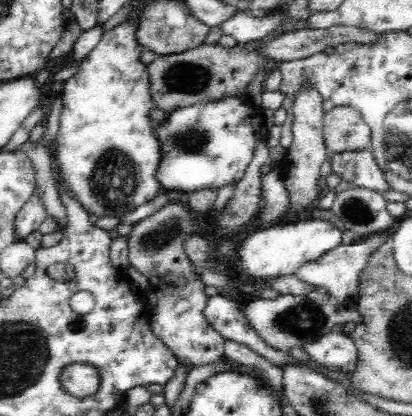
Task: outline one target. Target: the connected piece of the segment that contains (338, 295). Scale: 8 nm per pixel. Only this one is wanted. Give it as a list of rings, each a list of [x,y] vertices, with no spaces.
[[[383,230],[369,234],[367,237],[357,239],[349,245],[340,245],[335,249],[329,250],[323,257],[320,257],[314,262],[309,262],[300,266],[294,275],[299,280],[310,284],[311,286],[318,286],[328,290],[328,294],[333,298],[336,304],[343,304],[347,298],[354,296],[355,287],[357,286],[357,279],[360,278],[361,271],[369,262],[369,258],[381,248],[391,241],[393,232]]]

